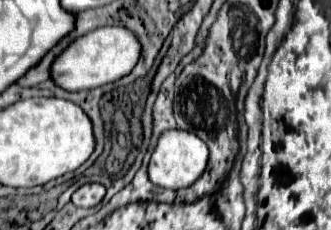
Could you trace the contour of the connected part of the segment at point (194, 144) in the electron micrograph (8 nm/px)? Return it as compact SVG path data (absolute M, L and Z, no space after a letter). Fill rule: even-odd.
M171 129L161 135L155 147L155 153L149 163L149 179L163 189L185 189L205 173L207 163L209 163L209 147L197 135L181 129Z

